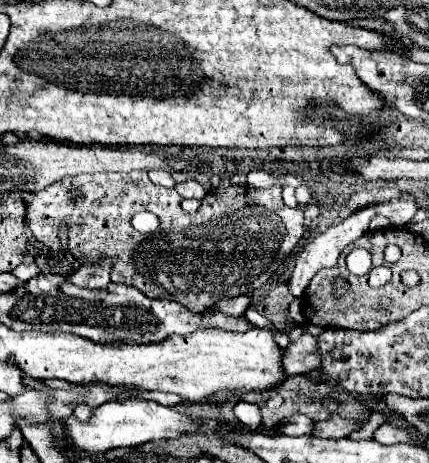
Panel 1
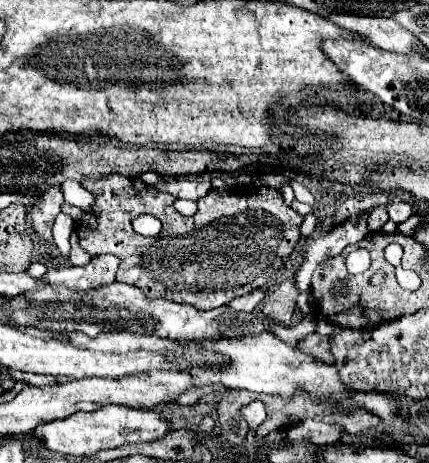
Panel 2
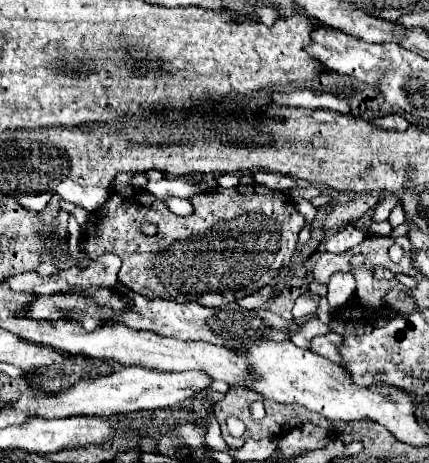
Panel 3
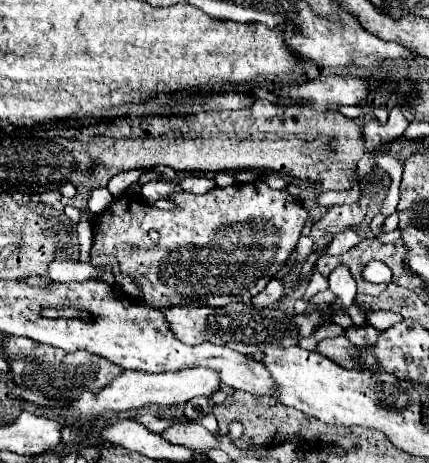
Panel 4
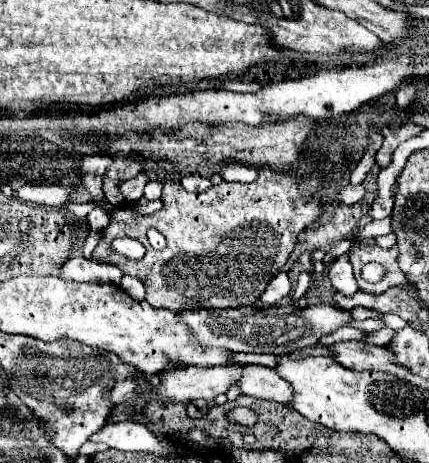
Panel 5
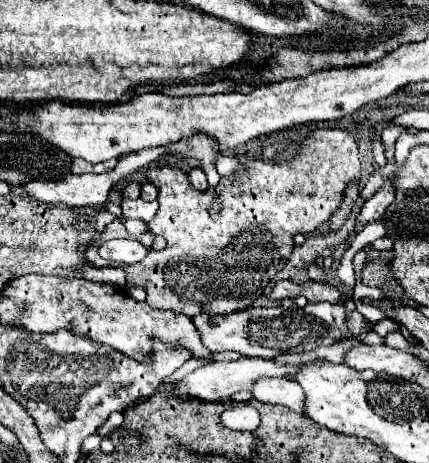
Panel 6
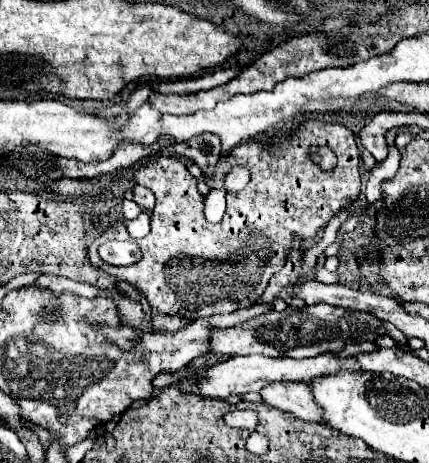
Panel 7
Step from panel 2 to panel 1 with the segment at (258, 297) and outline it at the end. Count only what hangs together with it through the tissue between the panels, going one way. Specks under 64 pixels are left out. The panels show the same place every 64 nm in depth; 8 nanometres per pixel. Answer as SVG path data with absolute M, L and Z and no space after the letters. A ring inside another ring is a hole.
M238 296L238 298L230 298L230 300L220 300L220 304L216 304L210 310L222 310L230 316L242 316L242 314L246 314L248 308L250 308L250 296Z

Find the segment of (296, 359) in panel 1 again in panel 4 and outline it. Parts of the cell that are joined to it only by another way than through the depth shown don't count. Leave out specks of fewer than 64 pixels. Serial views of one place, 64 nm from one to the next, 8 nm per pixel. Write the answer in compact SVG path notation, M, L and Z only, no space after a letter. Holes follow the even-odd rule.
M346 336L322 340L316 350L320 354L328 356L330 360L334 360L336 364L340 364L342 368L348 368L348 370L358 370L360 368L360 362L356 362L356 358L360 358L360 348L350 344Z

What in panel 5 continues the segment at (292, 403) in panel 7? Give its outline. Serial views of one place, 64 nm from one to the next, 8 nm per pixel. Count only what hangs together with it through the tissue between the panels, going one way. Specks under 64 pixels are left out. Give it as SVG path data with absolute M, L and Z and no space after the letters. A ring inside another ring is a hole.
M248 366L244 368L244 376L240 378L238 388L252 398L260 400L272 400L280 404L292 404L294 390L292 386L276 374L276 370L264 368L264 366Z

